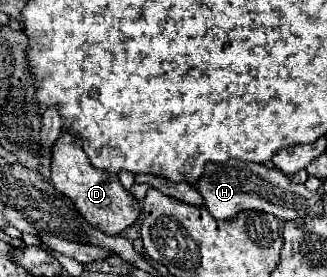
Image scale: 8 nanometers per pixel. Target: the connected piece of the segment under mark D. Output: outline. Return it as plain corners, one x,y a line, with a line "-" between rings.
62,132
52,146
52,176
50,182
70,200
74,200
76,208
82,216
96,228
104,230
106,234
120,234
124,228
136,222
140,214
138,200
120,184
118,176
110,176
106,170
94,168
88,162
88,156
82,150
82,140
70,132

